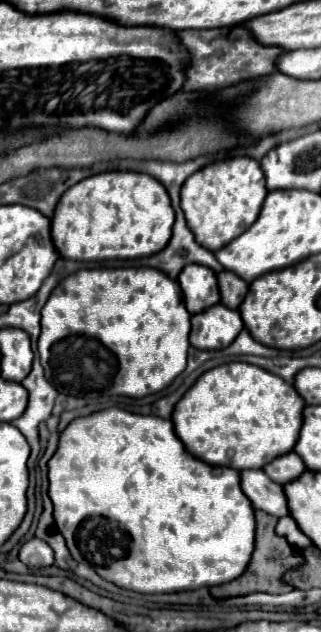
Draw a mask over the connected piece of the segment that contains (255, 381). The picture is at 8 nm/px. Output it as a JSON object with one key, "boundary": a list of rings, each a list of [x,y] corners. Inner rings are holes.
{"boundary":[[[230,362],[204,372],[180,398],[172,412],[176,436],[202,462],[234,470],[262,468],[264,462],[294,448],[302,426],[304,400],[296,388],[268,370]]]}

